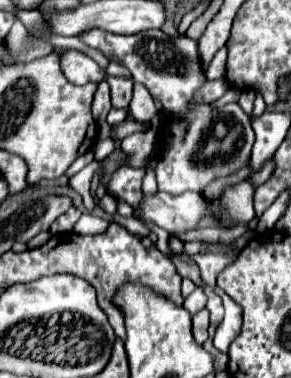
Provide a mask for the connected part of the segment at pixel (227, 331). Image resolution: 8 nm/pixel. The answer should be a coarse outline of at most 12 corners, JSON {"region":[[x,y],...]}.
{"region":[[219,286],[225,309],[213,336],[213,346],[227,354],[229,344],[241,330],[239,308]]}

